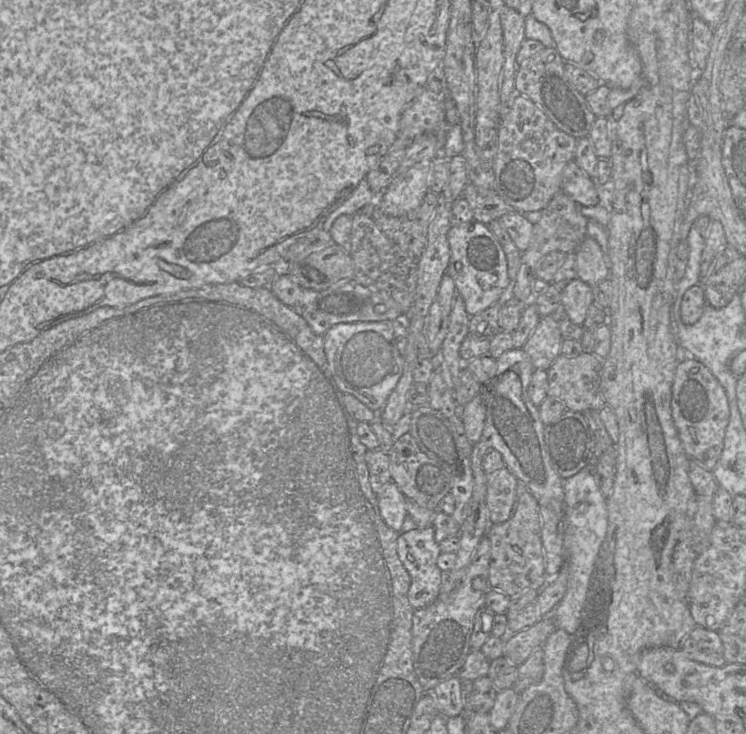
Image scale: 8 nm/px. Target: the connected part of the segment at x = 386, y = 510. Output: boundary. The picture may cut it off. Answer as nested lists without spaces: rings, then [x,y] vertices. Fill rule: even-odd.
[[[394,482],[385,484],[378,492],[378,507],[384,522],[393,530],[400,531],[408,515],[407,500]]]

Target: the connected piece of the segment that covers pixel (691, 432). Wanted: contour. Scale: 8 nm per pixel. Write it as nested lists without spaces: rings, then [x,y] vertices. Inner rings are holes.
[[[684,359],[676,368],[672,385],[671,414],[688,457],[706,469],[713,470],[723,450],[730,407],[723,386],[710,369],[697,359]]]

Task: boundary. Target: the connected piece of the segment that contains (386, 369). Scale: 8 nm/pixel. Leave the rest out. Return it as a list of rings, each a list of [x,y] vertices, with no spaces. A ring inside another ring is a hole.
[[[392,322],[341,323],[331,327],[323,338],[329,381],[336,391],[353,395],[371,410],[379,412],[404,371],[405,360],[399,351]]]

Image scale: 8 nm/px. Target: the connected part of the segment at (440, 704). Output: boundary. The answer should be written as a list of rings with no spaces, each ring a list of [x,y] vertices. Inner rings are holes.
[[[458,676],[441,682],[427,694],[433,698],[438,715],[457,717],[465,708],[463,681]]]

